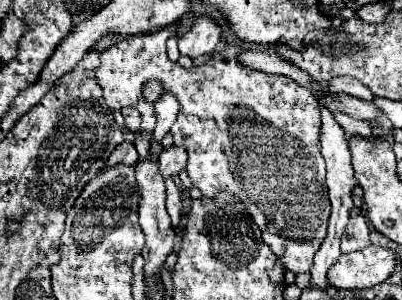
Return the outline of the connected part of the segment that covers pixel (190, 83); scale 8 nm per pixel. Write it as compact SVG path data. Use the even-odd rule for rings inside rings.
M169 25L167 29L161 29L153 35L135 35L135 37L125 37L123 41L115 43L113 47L109 47L107 51L101 53L101 65L95 69L95 79L97 83L103 87L103 93L105 93L105 101L111 109L121 109L121 107L135 107L141 115L141 131L147 131L147 133L153 133L153 127L157 123L157 117L155 117L155 111L153 111L153 105L151 103L143 103L143 83L147 83L147 79L159 79L165 87L167 87L167 93L173 93L177 99L179 99L179 115L177 115L177 121L171 129L173 133L173 141L179 143L181 147L185 147L189 159L187 159L187 175L191 179L191 183L205 195L205 197L215 197L219 191L231 191L235 193L247 207L249 215L253 215L253 221L259 225L259 229L263 231L261 239L271 247L271 251L285 263L285 267L293 273L309 273L311 265L313 265L313 255L315 251L319 249L319 243L323 241L323 235L327 233L327 215L331 211L331 203L329 203L329 195L327 195L327 185L325 185L325 161L323 161L323 155L321 155L321 145L319 145L319 127L321 127L321 107L319 107L319 101L315 99L315 95L311 95L309 89L301 87L299 83L295 83L293 79L285 77L285 75L269 75L269 73L261 73L261 71L251 71L247 67L243 67L235 55L239 55L239 51L243 49L241 45L227 45L219 55L215 55L215 59L209 59L205 65L201 67L191 67L191 69L185 69L181 67L179 63L173 63L169 61L167 57L167 51L165 51L165 41L169 39L169 35L177 29L177 25Z

